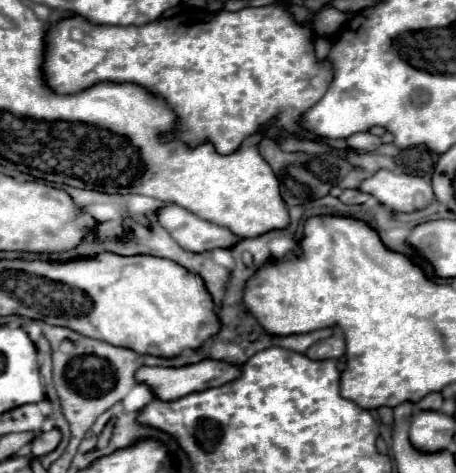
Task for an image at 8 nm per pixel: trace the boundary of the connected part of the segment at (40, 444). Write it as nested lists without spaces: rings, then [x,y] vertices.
[[[58,429],[36,435],[34,441],[32,441],[32,455],[42,457],[42,455],[54,451],[58,447],[58,443],[60,443],[60,437],[62,437],[62,433]]]

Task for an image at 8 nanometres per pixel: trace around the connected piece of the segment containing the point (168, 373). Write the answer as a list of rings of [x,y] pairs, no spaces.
[[[204,359],[196,365],[186,365],[186,367],[140,367],[136,371],[136,381],[148,385],[160,401],[176,401],[176,399],[180,399],[188,393],[204,391],[204,389],[210,389],[210,387],[220,387],[228,381],[234,381],[238,375],[240,375],[240,371],[232,363]]]

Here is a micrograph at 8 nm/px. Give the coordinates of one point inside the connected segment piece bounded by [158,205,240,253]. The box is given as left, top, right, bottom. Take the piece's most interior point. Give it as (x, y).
(192, 233)

